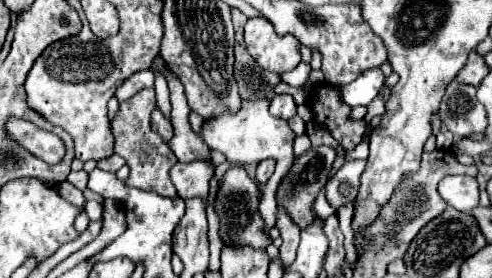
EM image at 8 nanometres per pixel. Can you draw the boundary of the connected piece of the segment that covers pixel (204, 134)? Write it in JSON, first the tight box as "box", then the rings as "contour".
{"box":[201,98,293,234],"contour":[[[259,98],[259,100],[241,100],[241,108],[237,112],[225,112],[217,118],[209,118],[203,122],[201,128],[201,138],[211,150],[219,150],[225,154],[227,162],[241,162],[241,164],[251,164],[251,162],[261,162],[265,158],[275,160],[275,172],[273,181],[267,181],[262,187],[262,196],[259,205],[260,214],[265,222],[264,231],[269,234],[276,224],[277,202],[275,193],[277,184],[281,184],[281,178],[289,172],[289,166],[293,164],[293,130],[289,124],[281,118],[273,118],[269,114],[269,98]]]}

